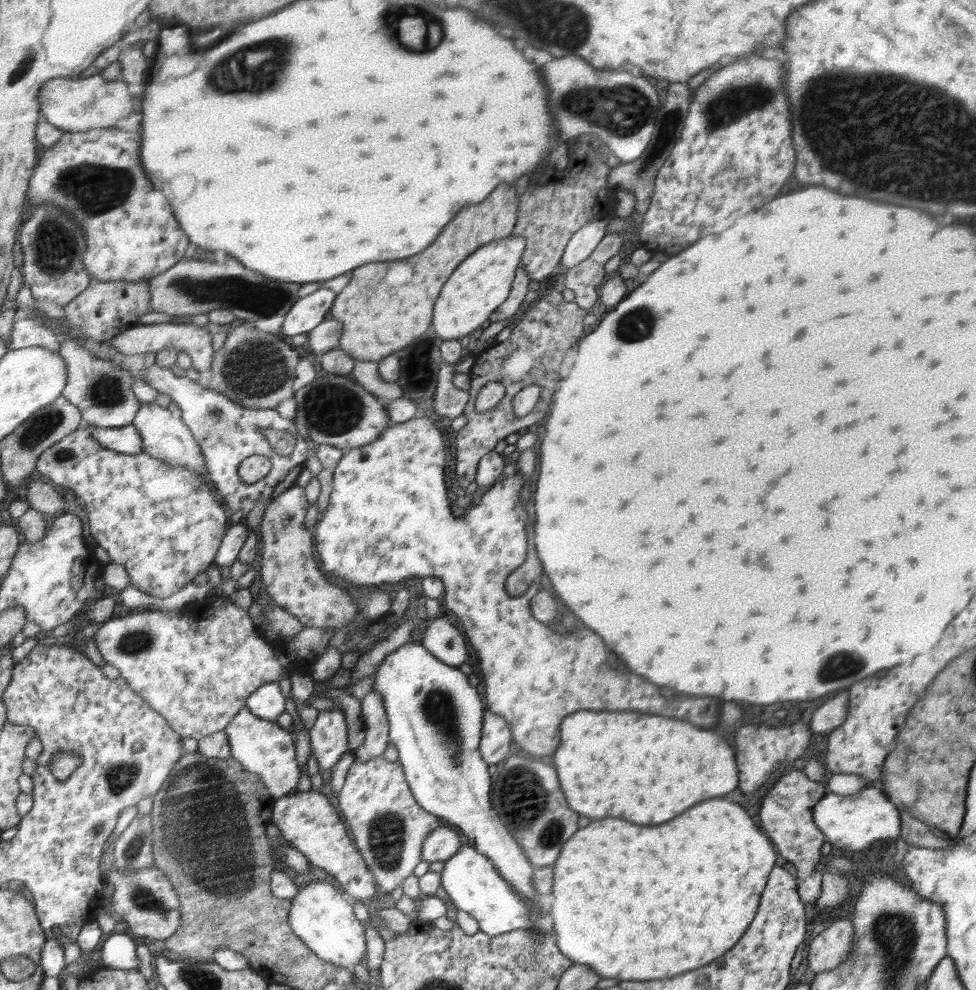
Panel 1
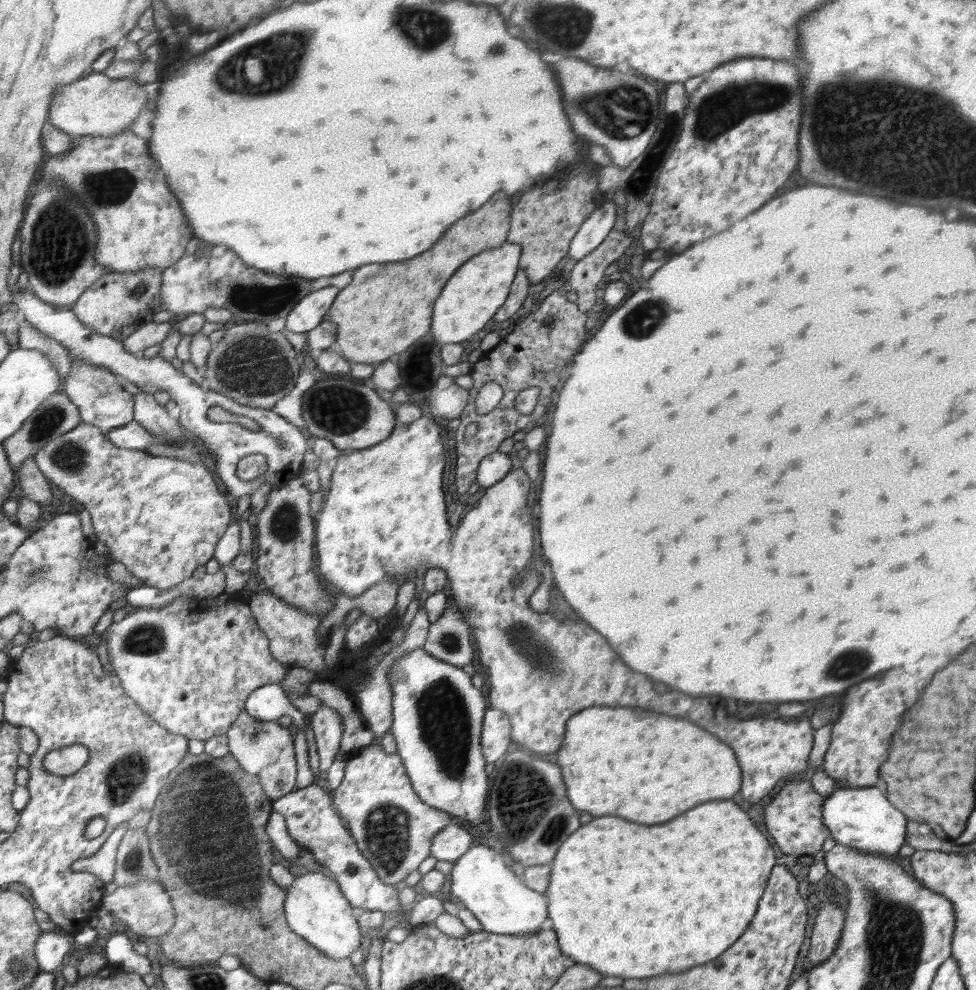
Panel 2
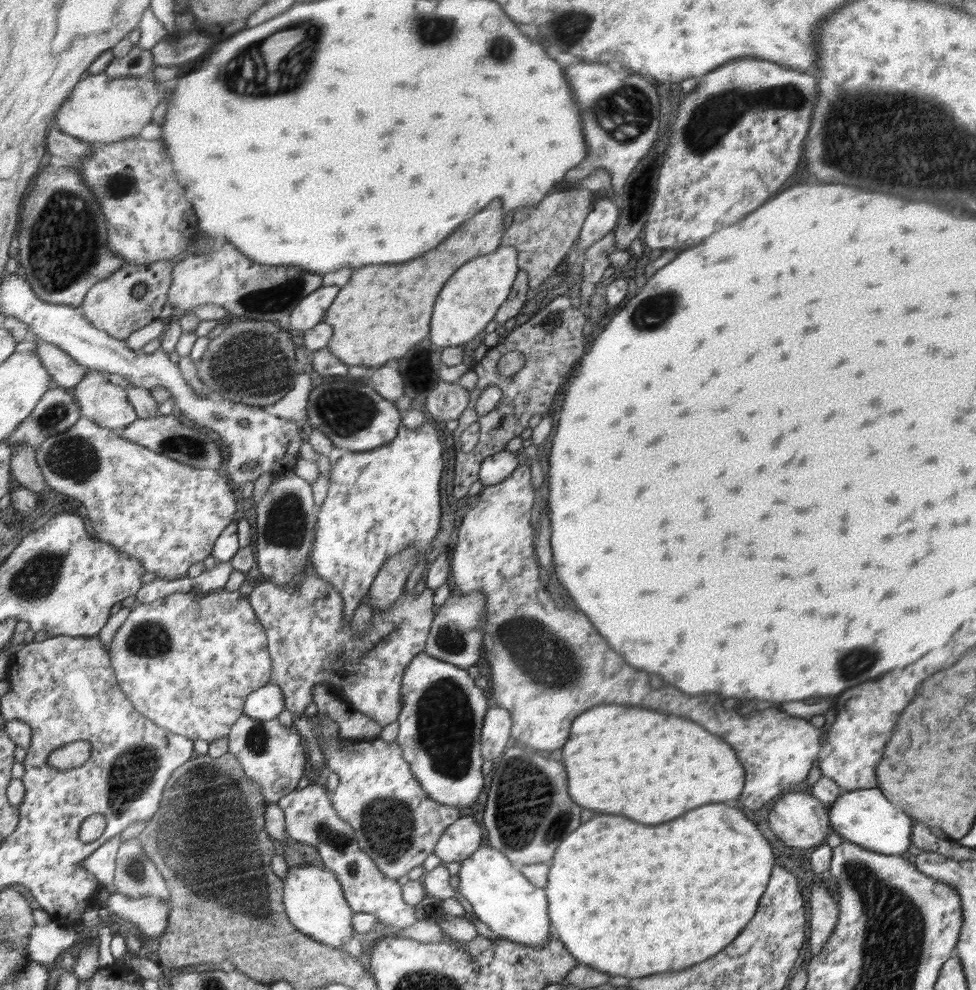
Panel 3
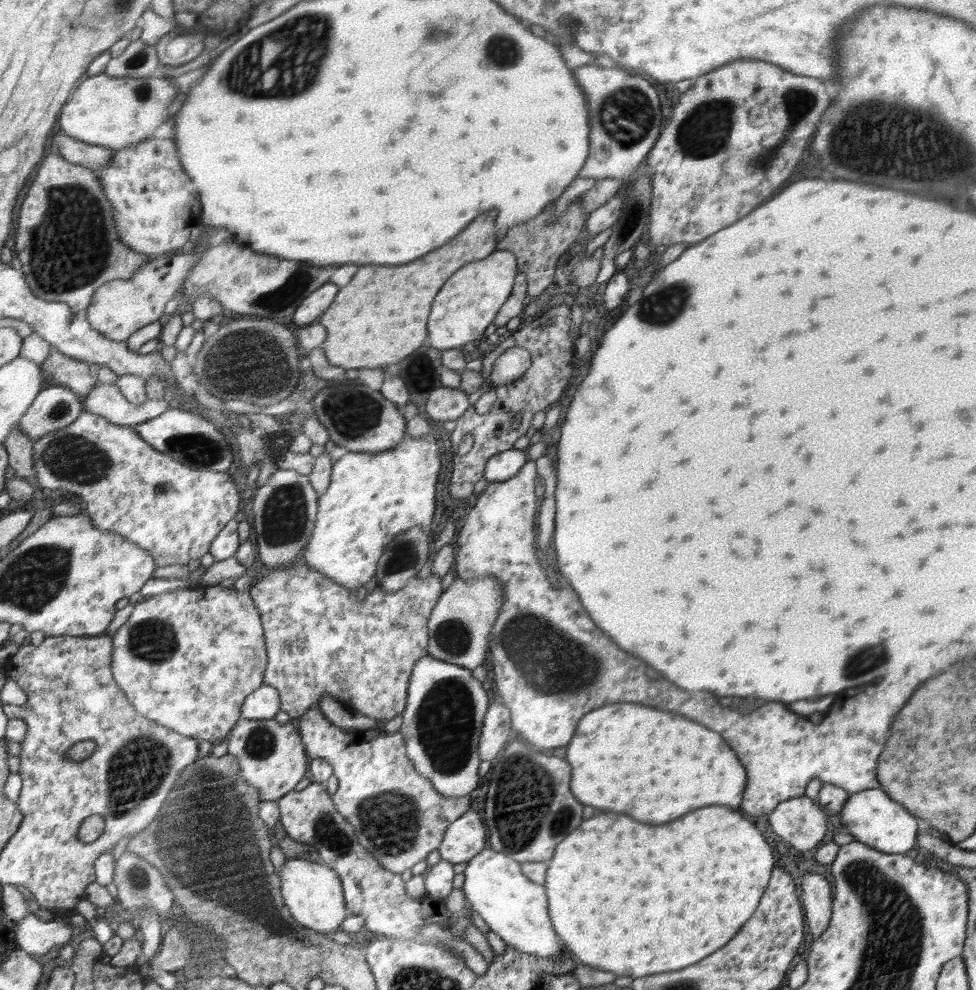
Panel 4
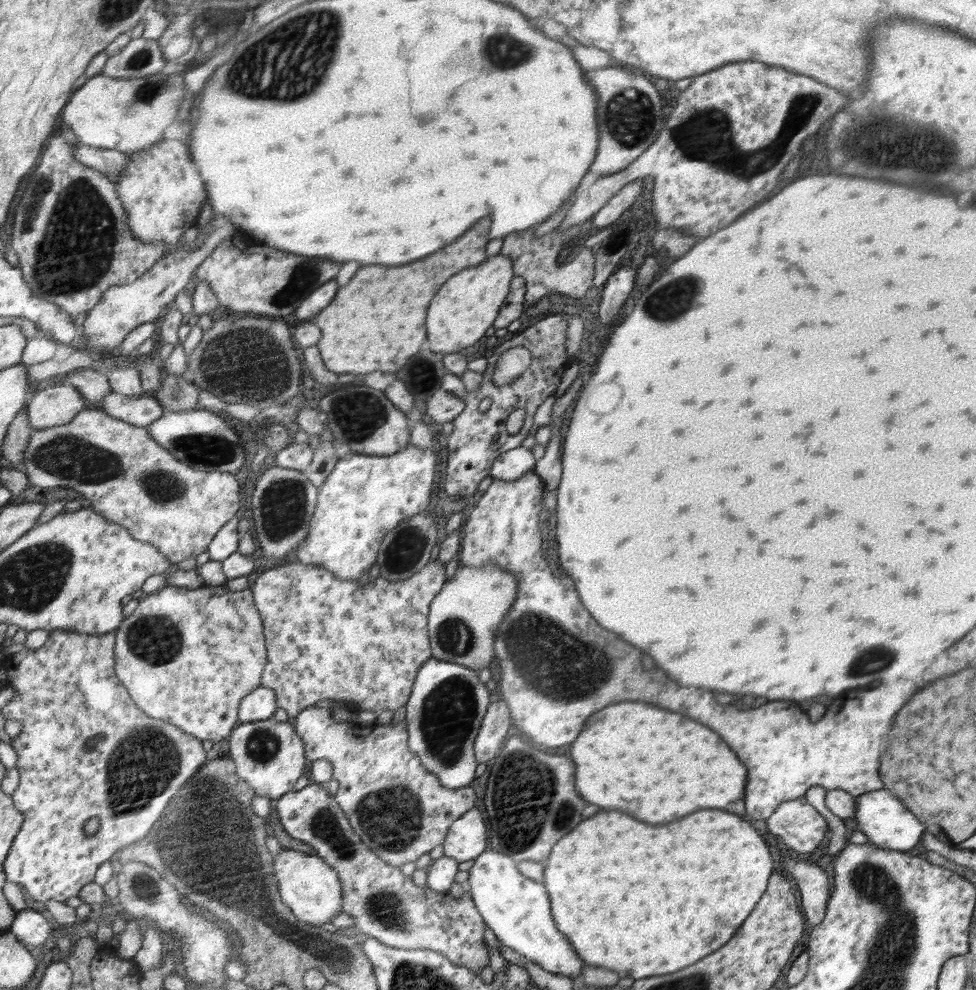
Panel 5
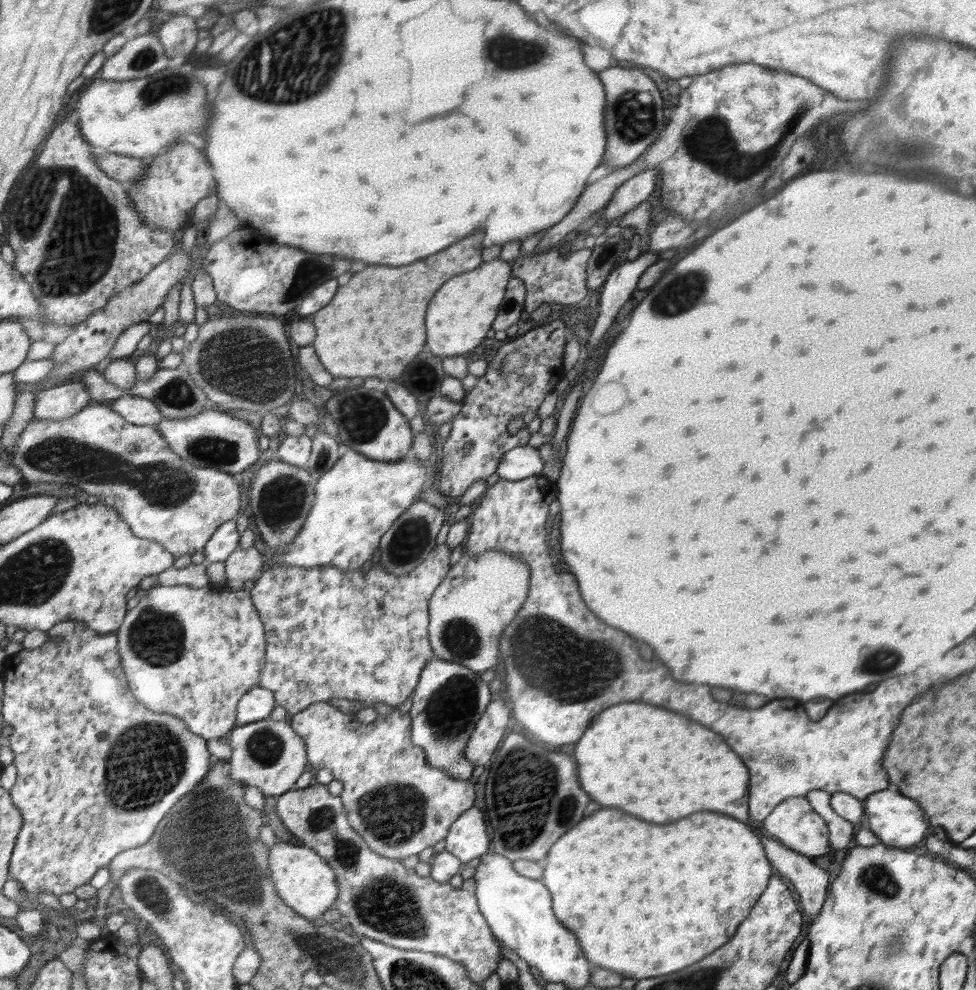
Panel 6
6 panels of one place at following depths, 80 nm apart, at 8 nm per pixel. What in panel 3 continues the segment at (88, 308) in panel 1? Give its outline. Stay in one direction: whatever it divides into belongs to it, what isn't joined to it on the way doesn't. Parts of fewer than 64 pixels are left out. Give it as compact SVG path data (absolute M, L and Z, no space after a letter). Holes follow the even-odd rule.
M160 260L152 264L128 264L112 276L92 286L78 308L84 311L88 321L100 330L107 331L117 339L125 339L136 330L144 328L159 316L168 302L167 294L171 283L171 272L176 262Z

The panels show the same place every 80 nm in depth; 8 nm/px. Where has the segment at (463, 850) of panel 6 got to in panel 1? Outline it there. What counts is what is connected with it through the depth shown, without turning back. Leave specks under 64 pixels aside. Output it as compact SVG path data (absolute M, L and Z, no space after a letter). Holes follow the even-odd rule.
M440 826L439 829L434 829L423 842L422 860L430 863L447 861L458 852L458 849L461 849L461 846L458 832Z

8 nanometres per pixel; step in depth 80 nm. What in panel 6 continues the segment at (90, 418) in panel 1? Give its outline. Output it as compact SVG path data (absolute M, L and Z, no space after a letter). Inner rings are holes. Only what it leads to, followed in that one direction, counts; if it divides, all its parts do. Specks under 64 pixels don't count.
M128 395L109 402L112 410L118 411L128 422L136 426L157 425L162 421L163 413L149 398Z

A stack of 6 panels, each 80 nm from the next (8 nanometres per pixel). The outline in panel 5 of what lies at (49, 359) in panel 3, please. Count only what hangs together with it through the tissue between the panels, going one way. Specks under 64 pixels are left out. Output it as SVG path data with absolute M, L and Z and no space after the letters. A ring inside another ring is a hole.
M91 367L75 368L67 372L63 383L75 386L86 400L87 407L94 407L94 404L98 404L100 398L113 391L107 375L102 375Z

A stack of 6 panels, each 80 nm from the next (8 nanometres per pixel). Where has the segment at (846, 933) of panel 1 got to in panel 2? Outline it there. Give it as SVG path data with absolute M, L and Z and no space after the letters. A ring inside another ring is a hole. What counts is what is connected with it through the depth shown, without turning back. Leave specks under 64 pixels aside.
M833 899L820 903L819 908L808 951L808 958L813 967L827 962L827 958L832 956L838 946L845 921L844 910L840 909Z

